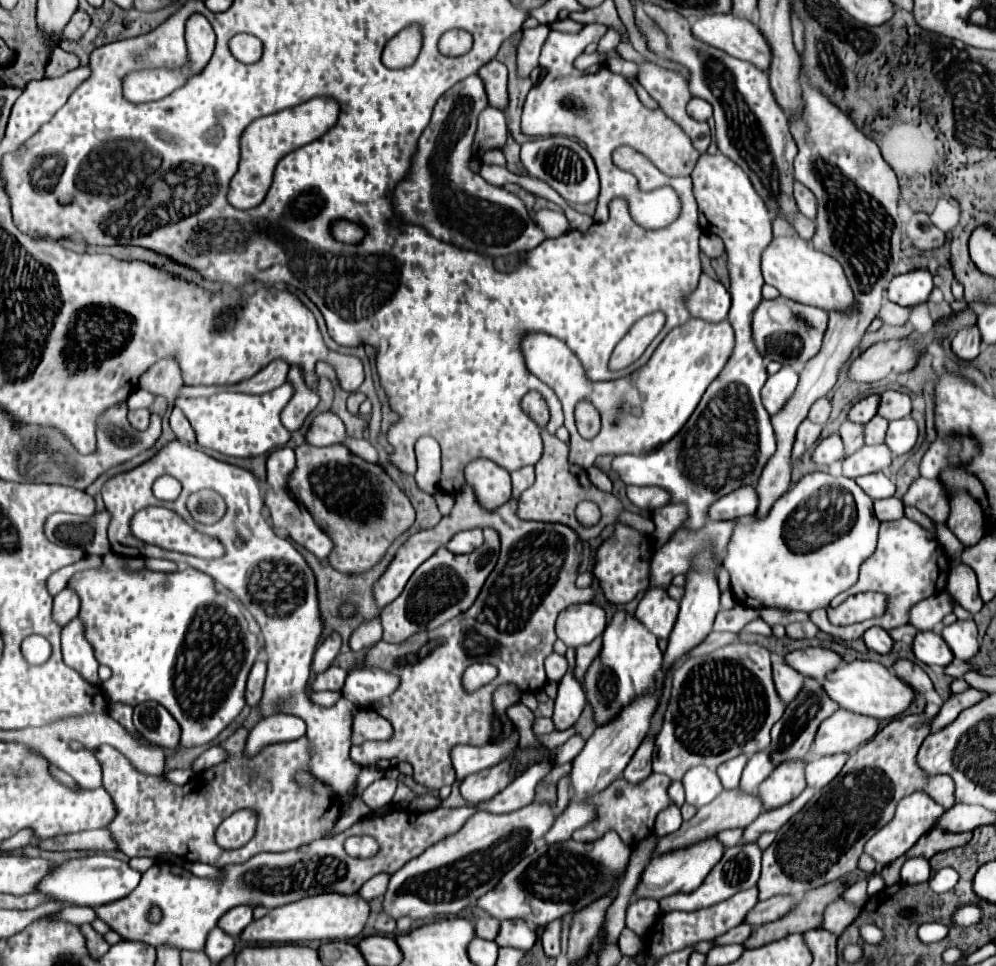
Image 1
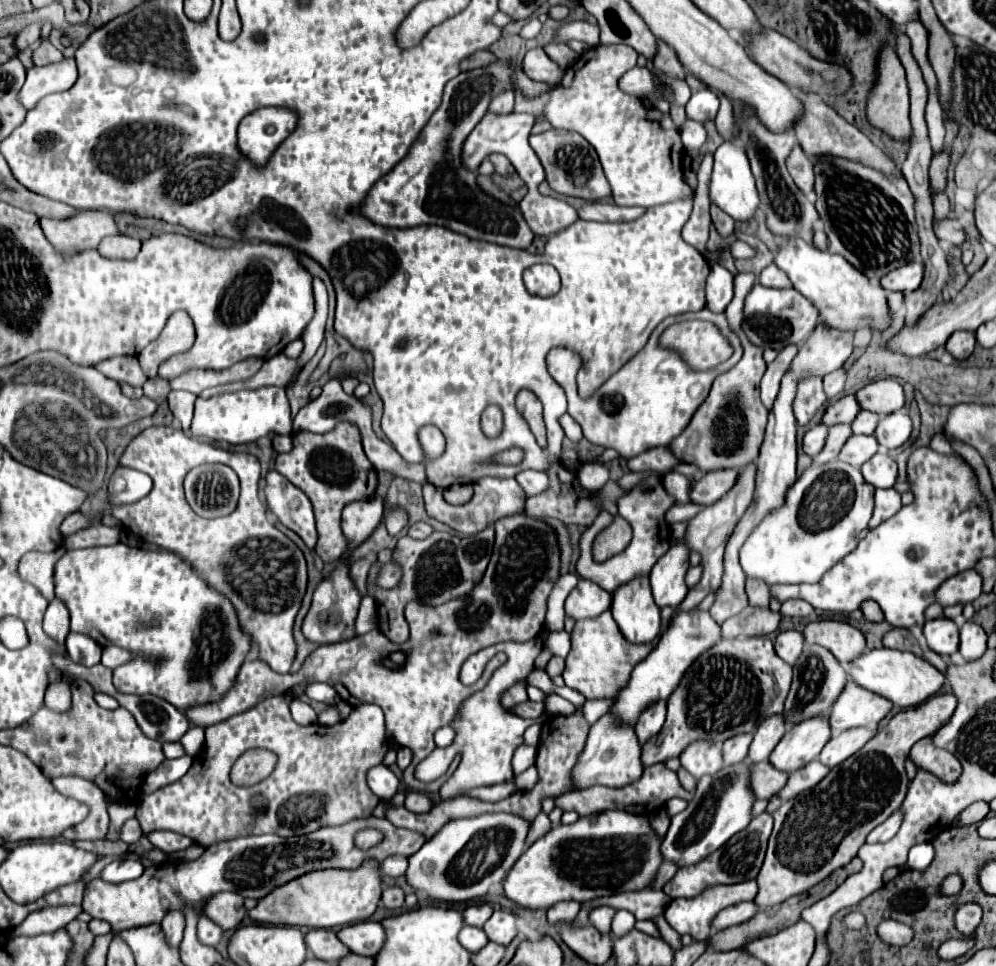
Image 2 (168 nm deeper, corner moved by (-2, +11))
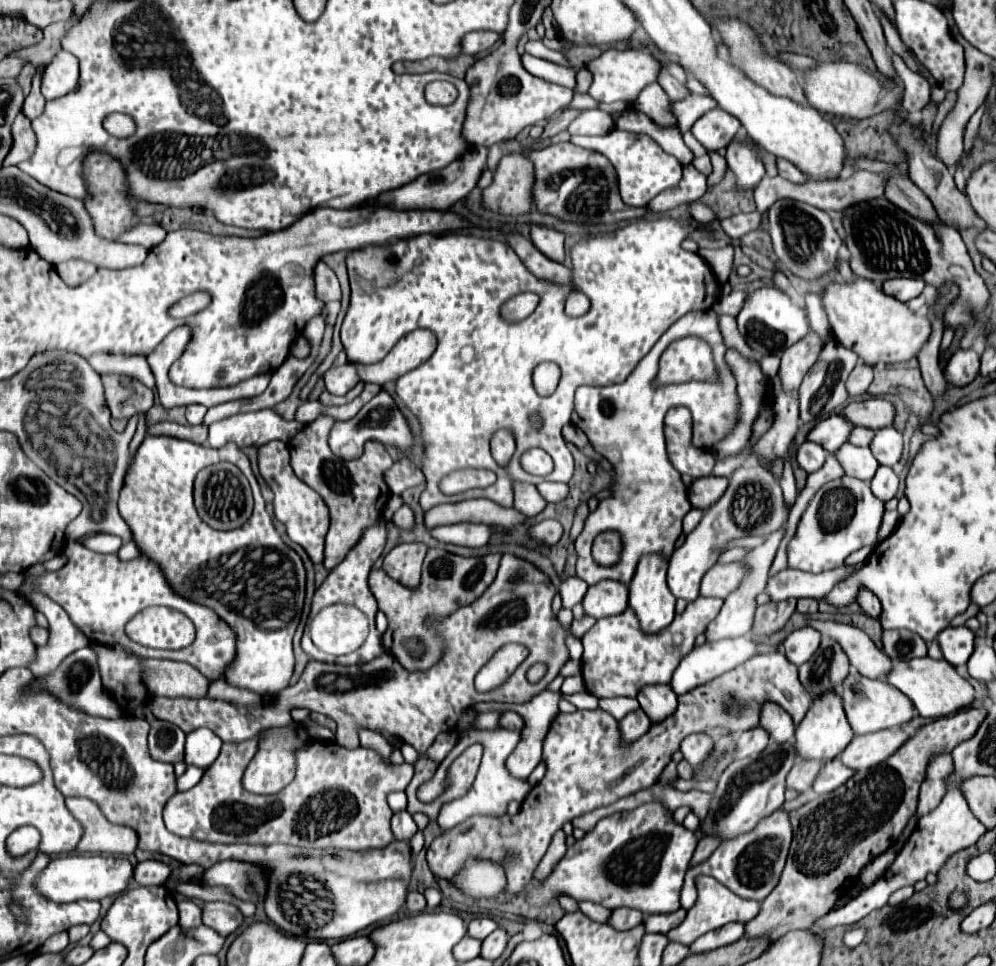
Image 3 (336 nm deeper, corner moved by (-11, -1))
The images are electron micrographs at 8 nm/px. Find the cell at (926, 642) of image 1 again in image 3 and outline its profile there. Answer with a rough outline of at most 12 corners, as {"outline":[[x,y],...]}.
{"outline":[[967,626],[945,628],[937,642],[943,658],[965,666],[975,644]]}

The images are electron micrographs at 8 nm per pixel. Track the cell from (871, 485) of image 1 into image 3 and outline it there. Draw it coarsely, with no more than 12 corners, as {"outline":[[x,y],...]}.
{"outline":[[879,466],[871,492],[889,502],[899,488],[899,476],[889,466]]}

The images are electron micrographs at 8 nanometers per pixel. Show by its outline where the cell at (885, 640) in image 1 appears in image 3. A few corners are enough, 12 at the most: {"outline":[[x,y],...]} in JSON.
{"outline":[[863,592],[857,602],[867,616],[879,620],[881,602]]}

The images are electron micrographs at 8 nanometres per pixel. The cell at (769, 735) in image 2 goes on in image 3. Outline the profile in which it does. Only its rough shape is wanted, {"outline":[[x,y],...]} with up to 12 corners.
{"outline":[[763,706],[759,726],[775,744],[795,734],[791,716],[781,706]]}

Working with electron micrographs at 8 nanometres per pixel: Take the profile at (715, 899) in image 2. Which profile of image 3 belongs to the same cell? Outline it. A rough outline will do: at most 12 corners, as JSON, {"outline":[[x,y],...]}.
{"outline":[[697,878],[695,906],[667,932],[689,946],[739,918],[755,918],[761,902],[739,898],[715,878]]}

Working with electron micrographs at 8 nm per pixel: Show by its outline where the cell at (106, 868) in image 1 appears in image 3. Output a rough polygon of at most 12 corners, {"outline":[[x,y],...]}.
{"outline":[[159,860],[139,862],[133,880],[139,886],[159,886],[173,868]]}

